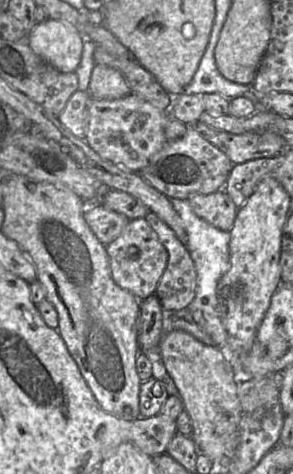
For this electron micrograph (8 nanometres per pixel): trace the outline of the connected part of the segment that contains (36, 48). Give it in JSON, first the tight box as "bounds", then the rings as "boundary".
{"bounds":[26,18,84,72],"boundary":[[[49,18],[36,23],[26,41],[37,56],[60,72],[75,72],[80,63],[84,37],[67,22]]]}

